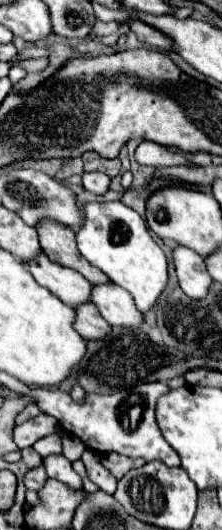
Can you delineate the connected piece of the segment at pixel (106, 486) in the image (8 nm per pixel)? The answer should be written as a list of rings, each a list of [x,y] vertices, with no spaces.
[[[87,449],[87,451],[83,453],[81,461],[83,461],[85,467],[87,467],[89,479],[91,479],[91,481],[101,489],[101,491],[113,495],[115,489],[117,489],[117,479],[111,477],[111,475],[107,473],[107,469],[105,469],[105,467],[101,465],[101,461],[99,461],[99,455],[93,453],[91,449]]]

